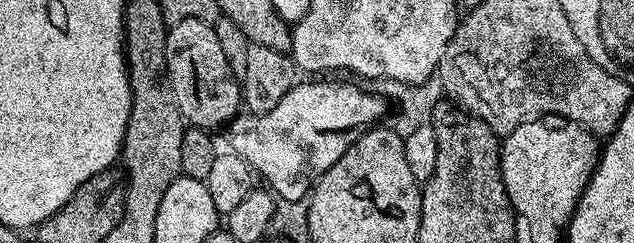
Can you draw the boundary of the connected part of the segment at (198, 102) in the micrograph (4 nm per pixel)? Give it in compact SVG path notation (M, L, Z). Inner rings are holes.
M187 18L168 27L167 72L181 115L189 126L200 126L213 132L216 126L224 127L238 117L243 106L241 84L231 72L231 64L212 25Z

